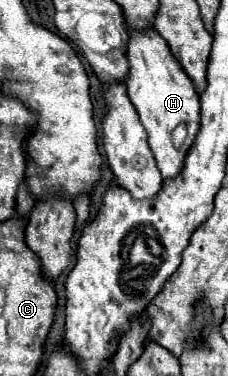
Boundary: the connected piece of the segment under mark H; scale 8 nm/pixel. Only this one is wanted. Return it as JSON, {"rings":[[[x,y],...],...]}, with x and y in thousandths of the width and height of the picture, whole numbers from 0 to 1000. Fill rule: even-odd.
{"rings":[[[566,74],[566,90],[575,90],[566,128],[557,128],[566,202],[557,202],[557,223],[548,223],[557,250],[618,314],[618,330],[645,346],[654,394],[680,415],[680,431],[689,431],[689,447],[697,447],[715,479],[768,473],[803,452],[811,410],[838,394],[838,383],[873,351],[873,330],[882,330],[873,255],[855,245],[855,229],[838,223],[838,207],[803,191],[794,170],[741,138],[741,122],[697,96],[697,85],[671,85],[671,80],[618,85],[618,80]],[[785,330],[820,330],[820,367],[794,388],[768,388],[759,346]]]}

